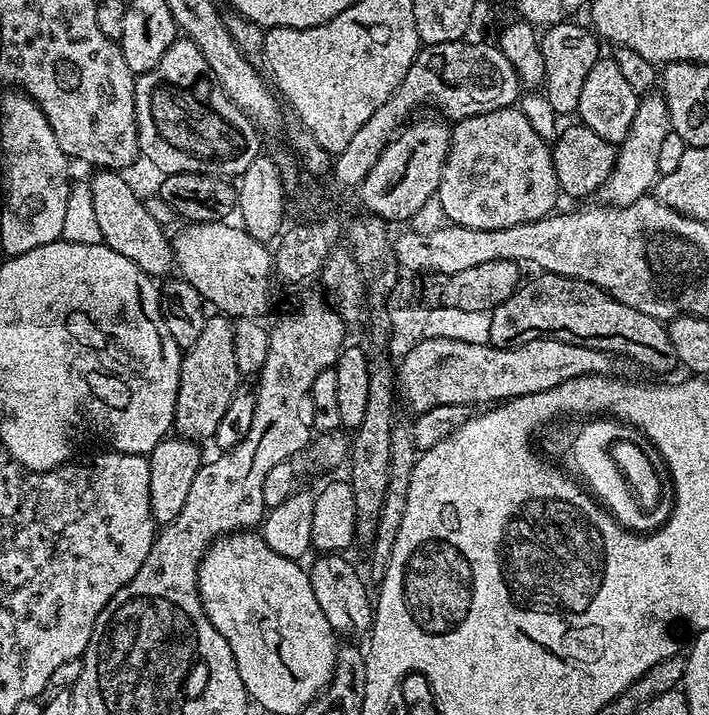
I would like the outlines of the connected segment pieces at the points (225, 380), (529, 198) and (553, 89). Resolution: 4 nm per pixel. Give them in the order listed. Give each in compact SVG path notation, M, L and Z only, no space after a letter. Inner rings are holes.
M223 314L209 315L204 321L198 342L194 342L194 346L190 346L183 353L174 425L175 431L183 439L211 441L218 430L218 422L222 422L222 414L226 414L230 402L241 387L242 377L238 370L238 362L234 362L232 325L233 321Z
M519 107L490 110L490 114L478 114L455 121L452 145L435 195L435 199L440 200L445 221L474 230L502 230L553 215L557 207L556 199L561 199L561 196L549 141L542 139L538 130L530 126L526 114Z
M576 22L554 24L540 36L540 49L544 59L544 82L542 92L548 95L547 107L553 108L558 114L576 112L582 86L586 83L586 76L597 62L602 59L601 41L587 27Z

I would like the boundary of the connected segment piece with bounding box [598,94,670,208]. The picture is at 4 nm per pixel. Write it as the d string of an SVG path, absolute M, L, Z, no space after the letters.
M645 95L634 114L630 134L618 145L614 170L598 193L599 199L604 199L601 201L605 205L621 208L630 202L638 202L638 198L649 195L653 191L654 185L660 176L658 154L668 131L670 131L668 107L663 95Z

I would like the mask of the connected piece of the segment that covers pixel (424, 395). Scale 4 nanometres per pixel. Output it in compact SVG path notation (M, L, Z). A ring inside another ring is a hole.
M421 338L398 364L398 392L408 396L413 413L419 414L434 406L466 404L495 406L526 394L550 390L570 378L607 376L613 371L611 352L574 346L570 342L537 338L510 348L493 348L491 343L456 341L452 338Z

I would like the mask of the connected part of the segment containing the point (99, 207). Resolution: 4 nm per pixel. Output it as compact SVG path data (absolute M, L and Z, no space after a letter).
M96 170L91 173L90 187L94 198L94 216L102 230L102 242L110 250L118 250L122 258L130 258L134 266L153 278L164 278L173 271L172 242L164 225L154 222L146 210L141 193L136 193L116 170Z

